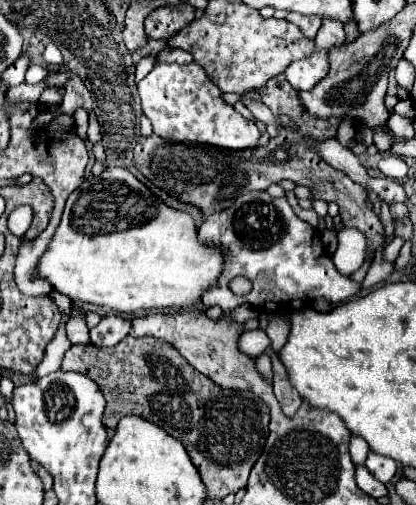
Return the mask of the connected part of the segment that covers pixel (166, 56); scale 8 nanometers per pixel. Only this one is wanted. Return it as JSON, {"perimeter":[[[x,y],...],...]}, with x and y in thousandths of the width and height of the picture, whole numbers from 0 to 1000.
{"perimeter":[[[397,95],[382,103],[377,111],[382,123],[421,123],[421,127],[454,127],[464,123],[464,111],[454,103],[440,103],[440,99],[425,99],[425,95]]]}

